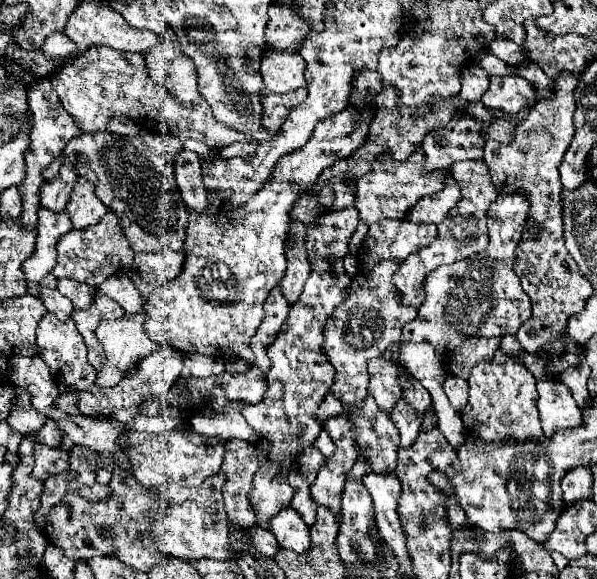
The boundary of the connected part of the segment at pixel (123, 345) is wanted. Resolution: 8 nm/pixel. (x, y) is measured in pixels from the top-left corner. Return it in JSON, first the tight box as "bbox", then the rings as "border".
{"bbox":[96,313,158,387],"border":[[[138,313],[138,315],[124,315],[124,319],[118,319],[118,321],[102,321],[98,325],[96,337],[102,343],[104,353],[106,353],[106,361],[104,361],[102,369],[98,371],[98,377],[96,377],[96,383],[100,387],[116,385],[124,377],[128,367],[132,367],[136,361],[152,355],[154,351],[158,351],[158,345],[154,341],[150,341],[144,333],[144,327],[142,327],[144,321],[146,321],[146,315]]]}

